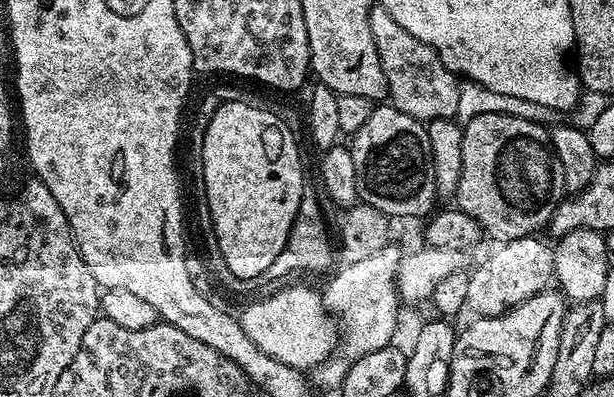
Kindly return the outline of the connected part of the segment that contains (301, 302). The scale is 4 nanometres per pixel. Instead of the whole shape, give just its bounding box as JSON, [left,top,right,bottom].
[238,285,338,369]

